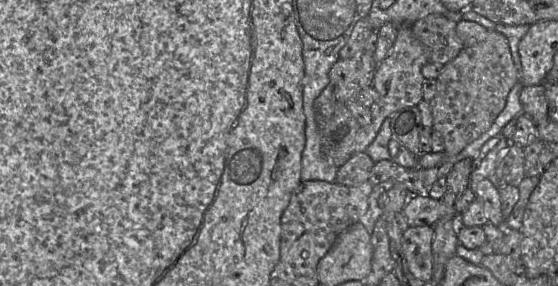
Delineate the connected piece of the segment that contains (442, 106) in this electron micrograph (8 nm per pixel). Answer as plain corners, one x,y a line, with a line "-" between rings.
488,30
484,40
464,47
453,60
444,65
437,78
436,95
429,103
433,116
432,129
442,136
447,159
455,157
491,127
517,82
518,71
508,40
494,30

